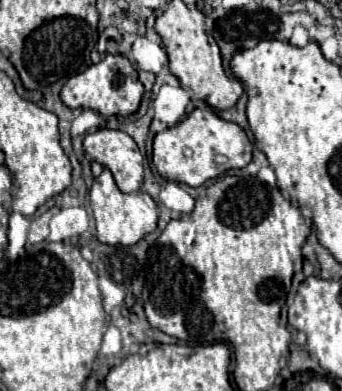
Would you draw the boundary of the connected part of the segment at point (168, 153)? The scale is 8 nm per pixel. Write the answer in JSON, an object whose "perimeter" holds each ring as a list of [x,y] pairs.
{"perimeter":[[[193,110],[177,126],[155,136],[153,164],[161,178],[197,188],[229,170],[247,166],[251,162],[251,150],[253,146],[241,126],[219,118],[213,110]]]}

